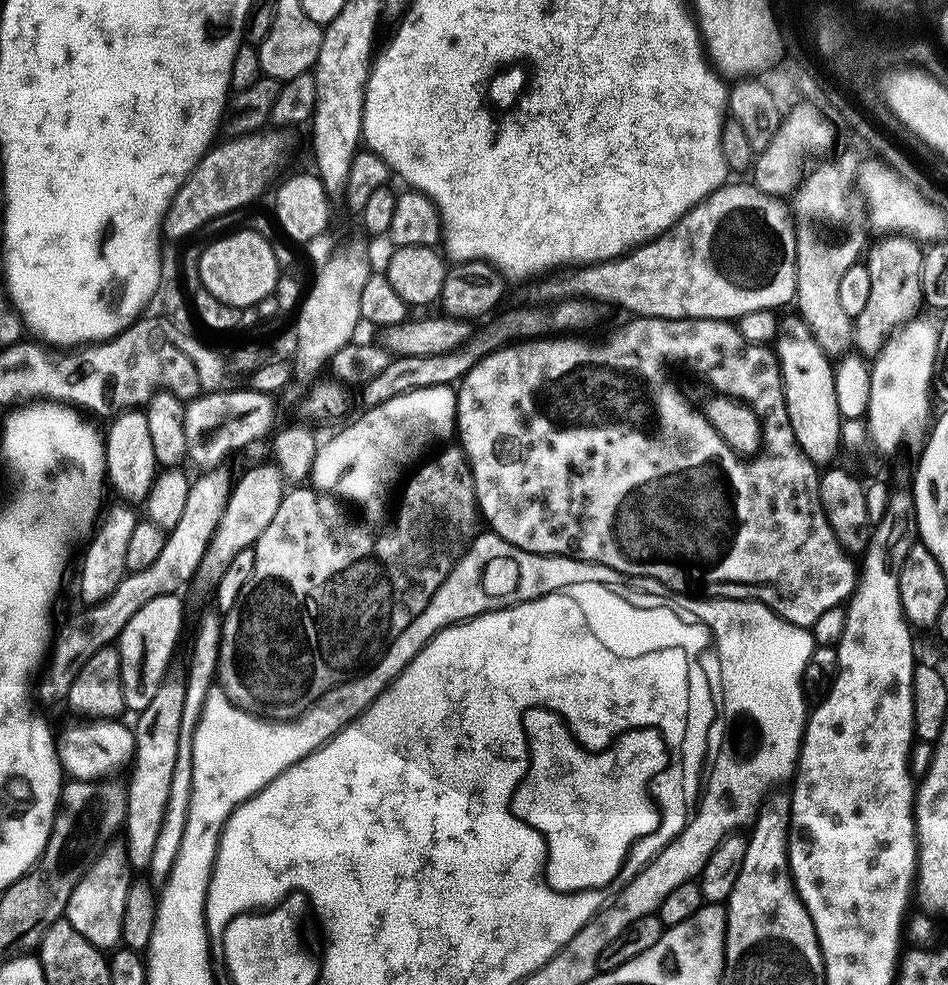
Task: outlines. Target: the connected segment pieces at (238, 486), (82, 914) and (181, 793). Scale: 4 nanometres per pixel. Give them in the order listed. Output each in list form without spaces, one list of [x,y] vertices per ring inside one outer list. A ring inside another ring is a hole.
[[[271,463],[256,464],[245,470],[232,485],[232,493],[226,502],[226,510],[222,514],[222,522],[218,522],[218,530],[202,562],[198,566],[196,575],[190,585],[191,591],[211,593],[216,584],[226,574],[226,566],[234,562],[234,554],[243,548],[251,548],[256,539],[270,526],[274,514],[278,514],[280,499],[284,496],[286,486],[280,479],[280,471]]]
[[[118,839],[105,843],[96,859],[84,869],[84,877],[74,886],[64,911],[70,926],[101,950],[115,949],[121,943],[122,910],[126,906],[128,885],[134,879],[134,869],[128,862],[128,845]]]
[[[215,611],[212,612],[208,613],[200,622],[200,630],[197,632],[196,642],[192,646],[192,658],[188,664],[188,672],[186,671],[184,681],[186,702],[183,703],[182,725],[179,727],[178,758],[175,759],[170,798],[167,802],[167,810],[164,813],[162,830],[159,831],[155,850],[151,854],[151,862],[148,867],[148,878],[156,886],[163,885],[164,881],[168,879],[169,870],[172,868],[174,858],[177,856],[178,846],[181,845],[182,834],[185,830],[185,818],[188,815],[189,794],[192,788],[193,734],[196,730],[196,724],[200,720],[201,706],[204,705],[208,689],[218,676],[216,663],[220,653],[220,626],[222,620]]]

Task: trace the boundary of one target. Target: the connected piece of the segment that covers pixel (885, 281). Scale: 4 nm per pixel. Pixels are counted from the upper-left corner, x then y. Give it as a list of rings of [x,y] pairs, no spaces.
[[[890,234],[881,240],[884,241],[866,256],[870,270],[870,299],[862,309],[862,314],[854,317],[852,329],[855,351],[865,358],[879,356],[894,333],[919,313],[916,311],[922,308],[924,299],[920,285],[920,264],[924,261],[921,245],[899,234]]]

